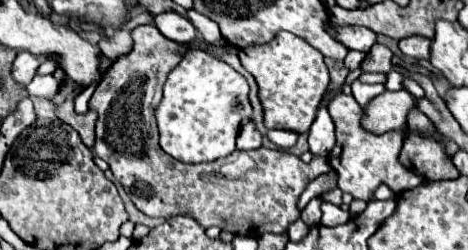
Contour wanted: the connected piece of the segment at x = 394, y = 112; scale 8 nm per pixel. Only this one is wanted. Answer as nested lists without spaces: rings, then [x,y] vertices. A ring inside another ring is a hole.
[[[386,90],[364,108],[362,126],[378,134],[388,130],[400,130],[406,126],[408,112],[412,108],[416,108],[414,94],[410,94],[408,90],[398,90],[398,92]]]

